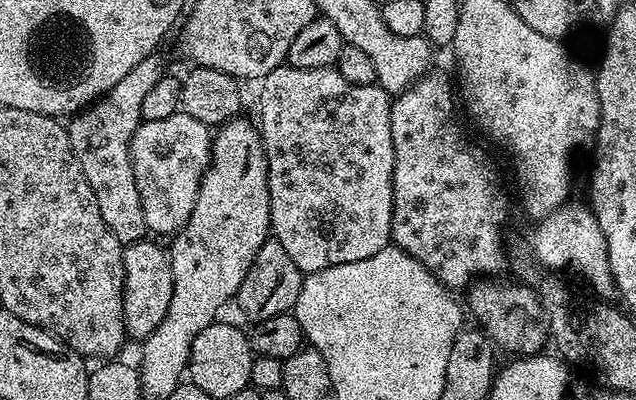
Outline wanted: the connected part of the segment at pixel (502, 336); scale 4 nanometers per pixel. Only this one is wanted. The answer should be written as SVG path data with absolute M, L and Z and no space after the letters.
M479 279L474 283L466 286L467 301L465 297L465 305L475 316L475 321L480 330L486 333L487 340L492 346L495 345L505 352L511 353L507 355L535 355L540 352L539 349L543 344L548 344L549 330L547 328L547 319L543 316L543 308L539 305L539 299L536 290L527 283L516 283L511 281L499 281L503 279Z

